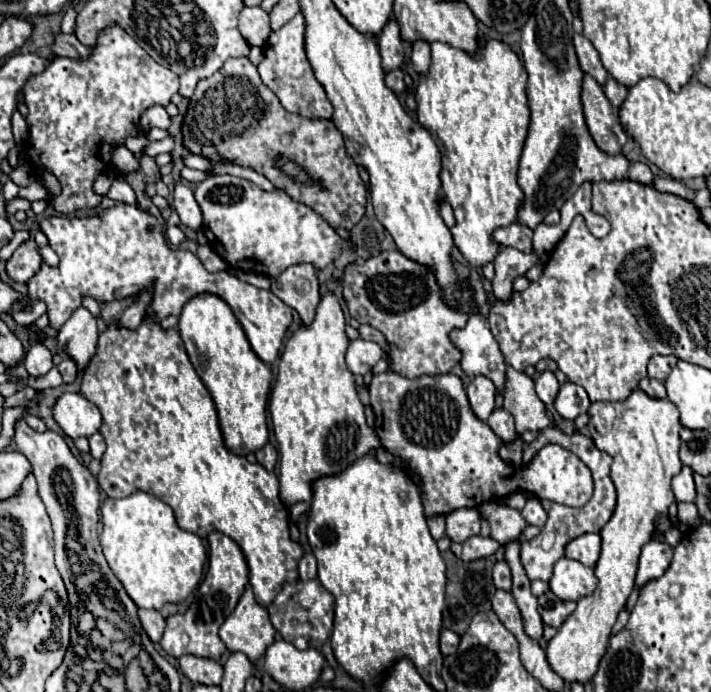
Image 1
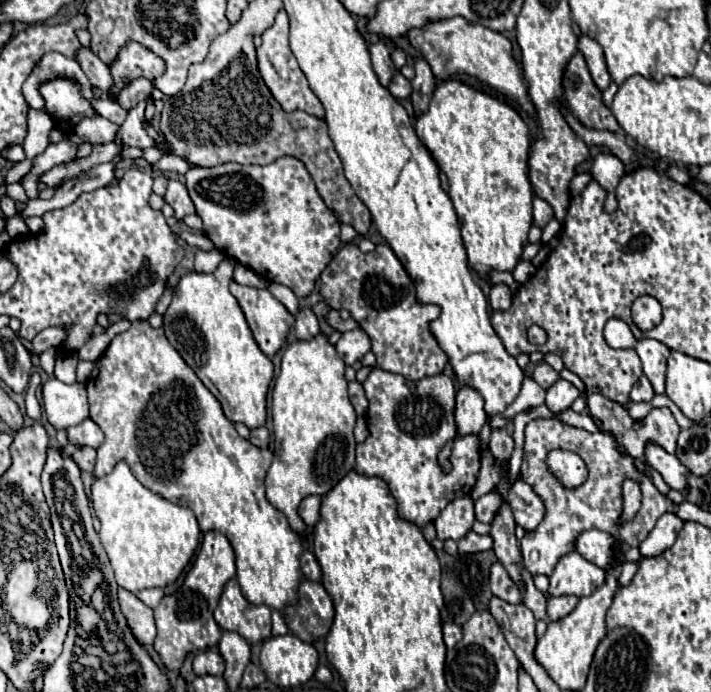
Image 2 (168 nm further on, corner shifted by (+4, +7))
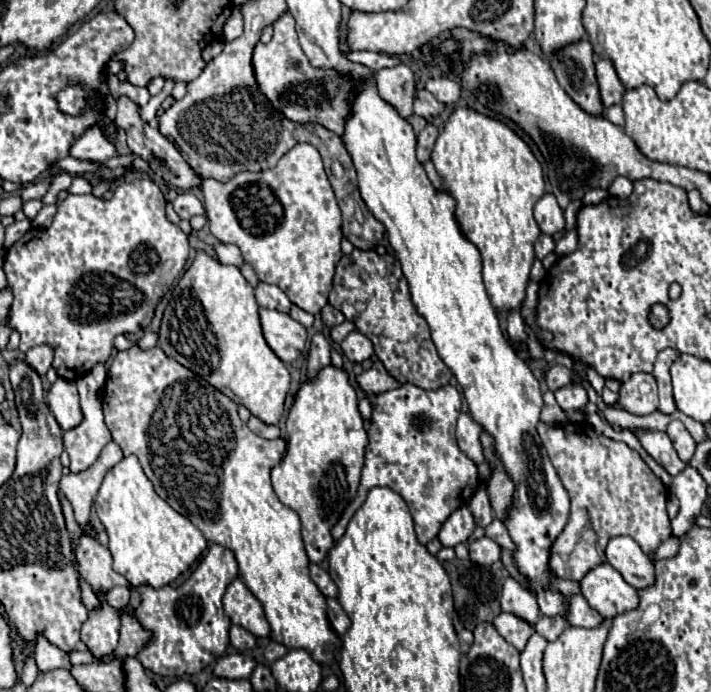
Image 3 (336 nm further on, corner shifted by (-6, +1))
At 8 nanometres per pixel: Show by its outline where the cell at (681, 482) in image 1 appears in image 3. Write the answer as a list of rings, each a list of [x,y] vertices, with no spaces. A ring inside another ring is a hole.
[[[635,429],[633,435],[639,439],[639,443],[643,445],[643,449],[659,463],[667,469],[669,475],[677,475],[679,471],[683,471],[685,463],[677,457],[671,439],[667,437],[667,433],[663,431],[649,431],[649,429]]]

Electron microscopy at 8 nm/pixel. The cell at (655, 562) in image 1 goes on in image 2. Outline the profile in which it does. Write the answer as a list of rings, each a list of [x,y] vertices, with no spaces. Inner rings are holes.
[[[665,513],[663,517],[659,517],[653,531],[639,545],[641,557],[657,557],[665,553],[675,543],[675,537],[681,531],[681,527],[683,527],[683,521],[673,513]]]

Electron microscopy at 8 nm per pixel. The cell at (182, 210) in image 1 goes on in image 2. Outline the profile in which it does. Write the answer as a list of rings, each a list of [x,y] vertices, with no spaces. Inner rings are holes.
[[[169,181],[165,201],[175,209],[177,219],[183,219],[183,217],[195,213],[195,207],[193,207],[193,201],[189,199],[187,187],[183,183],[179,183],[179,181]]]

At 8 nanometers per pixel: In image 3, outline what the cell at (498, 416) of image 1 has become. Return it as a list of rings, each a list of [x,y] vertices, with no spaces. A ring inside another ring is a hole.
[[[501,465],[495,467],[493,477],[487,485],[487,493],[489,493],[489,499],[491,499],[491,507],[493,507],[493,517],[503,521],[505,515],[509,513],[509,507],[511,507],[513,481],[509,479],[509,475],[503,471]]]

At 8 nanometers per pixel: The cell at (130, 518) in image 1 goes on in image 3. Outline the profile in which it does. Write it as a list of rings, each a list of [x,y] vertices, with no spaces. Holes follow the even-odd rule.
[[[135,455],[123,457],[105,473],[95,497],[95,513],[109,535],[113,569],[121,573],[133,587],[143,583],[163,587],[171,583],[207,549],[203,533],[155,493]]]

